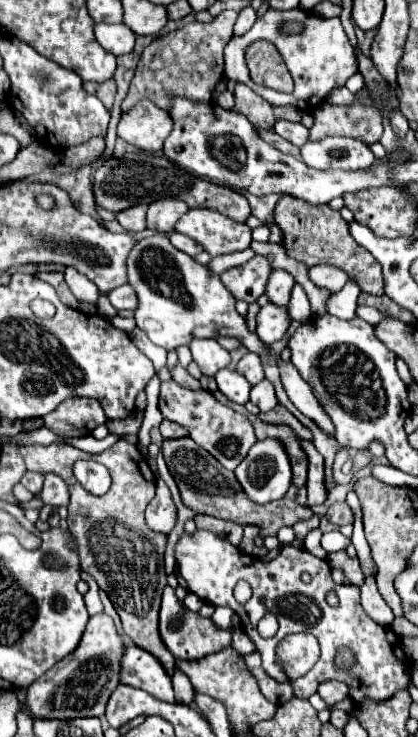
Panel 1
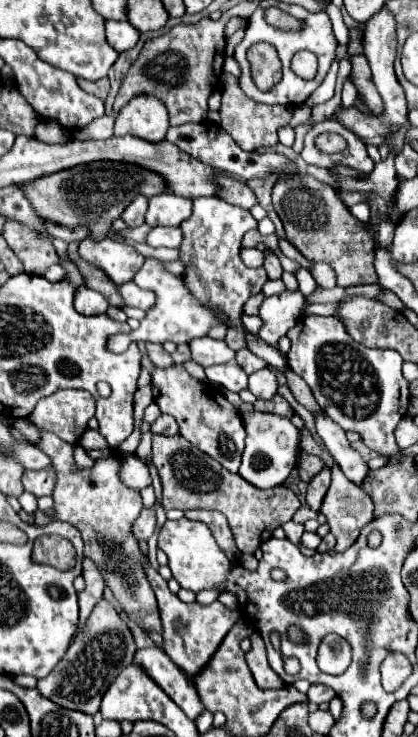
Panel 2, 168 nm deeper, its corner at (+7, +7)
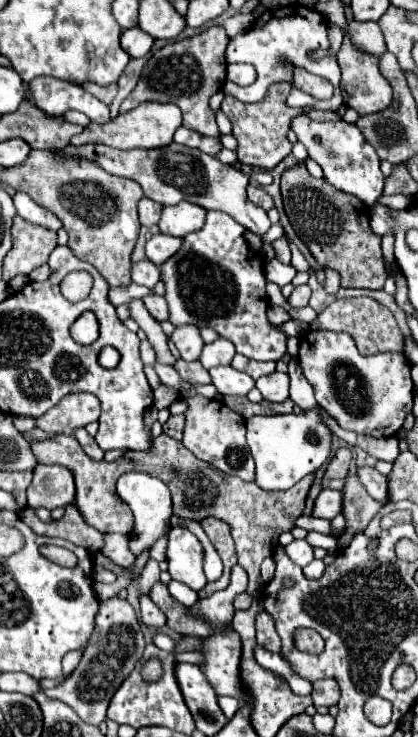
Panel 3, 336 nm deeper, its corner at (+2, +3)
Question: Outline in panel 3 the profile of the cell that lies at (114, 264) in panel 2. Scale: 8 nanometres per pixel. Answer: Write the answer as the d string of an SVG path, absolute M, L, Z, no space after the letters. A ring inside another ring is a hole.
M140 260L132 262L132 282L144 284L144 286L154 286L160 278L160 268L152 264L150 260Z

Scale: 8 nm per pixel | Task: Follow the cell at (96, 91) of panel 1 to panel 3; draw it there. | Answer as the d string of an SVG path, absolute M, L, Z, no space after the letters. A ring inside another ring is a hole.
M84 82L82 84L82 88L86 90L86 92L90 92L92 96L96 96L100 102L104 102L104 104L110 104L112 102L112 98L116 96L116 90L118 90L118 86L116 84L108 84L108 86L98 86L98 84L92 84L92 82Z

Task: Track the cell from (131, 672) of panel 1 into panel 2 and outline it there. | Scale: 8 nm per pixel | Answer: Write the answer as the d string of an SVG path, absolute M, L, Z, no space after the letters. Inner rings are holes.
M161 648L137 650L135 662L143 666L143 670L173 698L177 706L181 706L181 710L191 720L195 720L205 710L193 680L183 674L183 670L179 670L179 666L175 666L175 662Z

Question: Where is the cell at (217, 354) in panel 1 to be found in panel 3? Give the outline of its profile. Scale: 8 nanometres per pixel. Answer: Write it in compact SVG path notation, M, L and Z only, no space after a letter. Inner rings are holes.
M218 338L216 342L204 346L204 350L200 354L200 362L204 368L210 370L210 368L220 366L220 364L230 364L234 354L236 354L236 350L234 350L232 342L228 342L226 338Z

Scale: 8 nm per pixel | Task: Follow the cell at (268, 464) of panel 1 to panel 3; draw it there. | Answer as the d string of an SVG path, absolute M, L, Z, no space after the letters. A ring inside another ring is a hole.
M306 410L304 414L286 414L286 416L252 416L246 420L248 428L248 446L252 450L254 462L256 462L256 484L262 490L288 490L296 482L300 482L304 476L312 474L316 468L320 468L324 462L328 462L332 450L330 450L330 430L322 424L320 416L314 410ZM310 436L316 438L316 442L310 442Z

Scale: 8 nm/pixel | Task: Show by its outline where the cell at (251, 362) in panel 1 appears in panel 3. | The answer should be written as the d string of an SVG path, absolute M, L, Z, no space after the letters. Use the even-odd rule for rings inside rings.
M236 354L232 360L232 366L240 372L250 374L254 380L266 374L272 374L276 370L276 362L258 362L258 360L248 360L242 354Z

